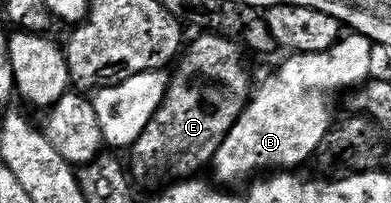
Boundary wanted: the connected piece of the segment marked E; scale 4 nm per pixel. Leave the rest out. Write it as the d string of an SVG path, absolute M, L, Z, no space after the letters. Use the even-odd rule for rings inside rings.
M200 33L186 47L185 54L188 58L182 59L183 74L170 79L167 95L163 97L163 103L157 108L157 112L149 120L145 132L141 132L139 139L129 148L131 162L129 158L129 174L136 183L139 182L159 182L175 166L175 178L187 180L198 170L203 170L212 165L215 161L217 148L229 136L233 124L239 120L243 110L253 93L251 86L251 74L247 71L247 66L243 63L244 51L239 43L223 37L221 34Z

